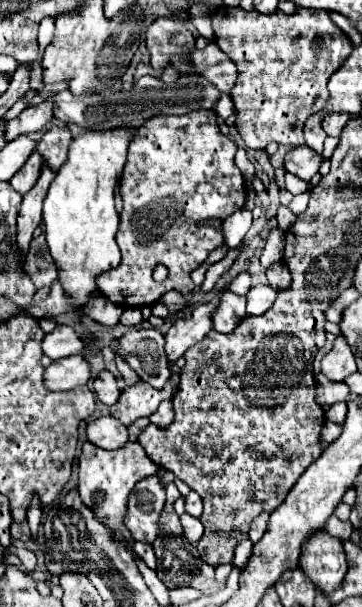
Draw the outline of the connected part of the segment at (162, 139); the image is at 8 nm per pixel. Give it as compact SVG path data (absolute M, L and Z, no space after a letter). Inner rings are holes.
M198 109L188 115L158 115L148 119L134 135L134 141L128 147L128 159L120 179L120 195L124 201L120 213L120 227L116 233L116 243L122 251L122 261L118 269L102 273L98 277L100 293L120 307L146 307L158 303L158 299L176 289L182 295L194 291L190 273L200 267L208 255L224 245L222 229L200 225L202 219L226 219L234 211L240 211L246 205L246 181L240 169L234 163L236 143L222 135L216 113ZM156 265L168 267L168 279L156 283L152 271Z

